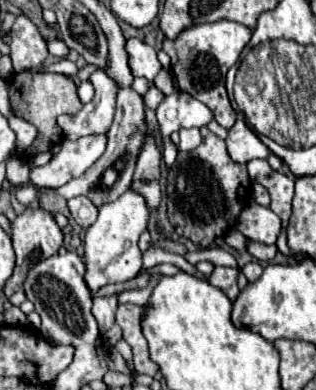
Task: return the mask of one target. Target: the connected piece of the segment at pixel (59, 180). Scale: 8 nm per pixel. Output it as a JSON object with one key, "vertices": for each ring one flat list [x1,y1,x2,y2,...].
{"vertices":[[87,135,77,141,63,141,61,151,43,167,31,169,31,183,37,187,59,187,83,175,103,153,107,135]]}

